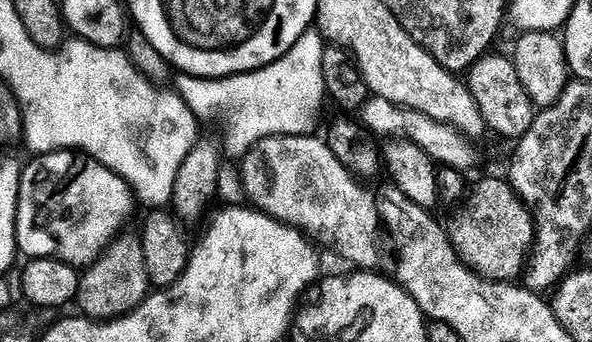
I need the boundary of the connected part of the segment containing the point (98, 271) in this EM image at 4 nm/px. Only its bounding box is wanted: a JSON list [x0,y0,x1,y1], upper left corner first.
[74,239,149,320]

